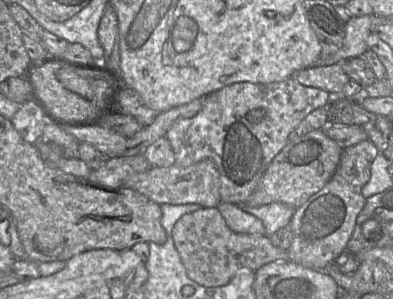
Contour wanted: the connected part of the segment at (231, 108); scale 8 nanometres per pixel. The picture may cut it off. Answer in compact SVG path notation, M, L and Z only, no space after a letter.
M292 77L282 82L269 83L269 84L239 82L239 83L235 83L229 86L225 86L222 89L217 90L207 95L206 97L200 97L200 98L205 98L205 99L204 99L203 106L201 110L197 113L197 115L195 115L192 118L176 120L168 129L166 133L166 138L170 142L172 149L174 151L175 164L179 167L188 167L204 159L211 159L215 163L220 175L221 202L232 203L236 205L245 205L247 199L254 192L255 188L257 187L260 179L264 175L271 161L289 142L289 134L313 110L319 107L325 107L328 104L328 102L330 102L330 95L327 91L319 89L319 88L315 88L315 87L304 86L300 84L299 82L297 82L296 80L294 80Z

